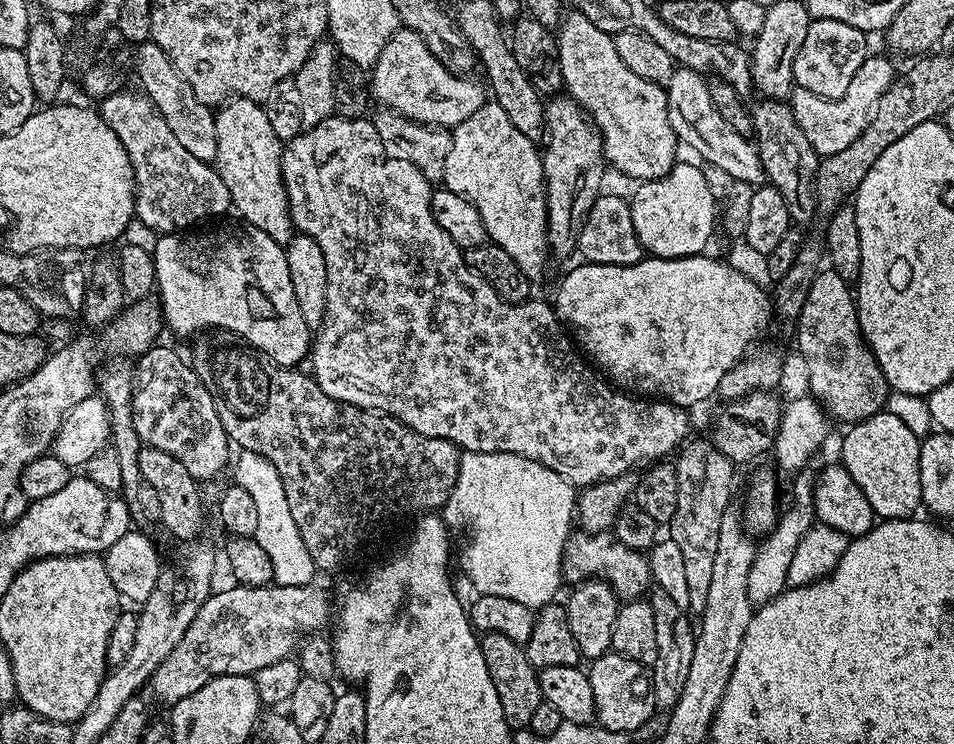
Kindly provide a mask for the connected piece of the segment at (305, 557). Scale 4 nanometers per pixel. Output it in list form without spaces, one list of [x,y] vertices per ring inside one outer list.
[[[241,451],[235,457],[236,477],[234,483],[242,486],[254,498],[255,508],[258,513],[258,530],[254,539],[274,566],[273,581],[282,587],[306,587],[316,580],[318,575],[316,563],[310,558],[310,550],[306,550],[306,542],[302,542],[302,534],[298,534],[298,526],[294,517],[290,515],[290,502],[286,502],[286,490],[282,486],[282,478],[278,478],[278,470],[253,452]]]

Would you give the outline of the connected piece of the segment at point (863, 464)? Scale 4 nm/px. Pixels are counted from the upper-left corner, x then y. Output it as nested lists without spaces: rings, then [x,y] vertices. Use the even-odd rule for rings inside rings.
[[[886,410],[865,420],[860,420],[845,432],[848,433],[845,434],[844,441],[840,444],[839,463],[843,464],[850,474],[850,478],[854,478],[854,482],[858,482],[862,494],[866,494],[866,502],[870,502],[873,513],[886,520],[902,520],[911,517],[915,513],[912,511],[921,507],[922,482],[918,470],[921,437],[916,436],[914,430],[910,430],[910,426],[906,426],[906,422],[902,422],[901,419]]]

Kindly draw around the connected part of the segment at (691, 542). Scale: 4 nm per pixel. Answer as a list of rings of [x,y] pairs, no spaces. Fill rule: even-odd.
[[[711,442],[691,444],[683,447],[674,460],[678,474],[678,507],[674,510],[674,518],[667,525],[666,532],[672,535],[672,540],[680,551],[678,563],[686,574],[690,609],[699,614],[706,606],[706,594],[714,575],[714,558],[718,554],[718,534],[722,530],[722,518],[730,508],[728,499],[732,496],[734,465]]]

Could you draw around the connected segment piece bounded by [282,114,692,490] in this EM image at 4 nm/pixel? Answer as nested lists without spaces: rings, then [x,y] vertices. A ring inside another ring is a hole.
[[[333,114],[330,118],[318,122],[318,126],[305,128],[298,133],[293,140],[283,145],[283,150],[282,174],[293,229],[312,238],[326,260],[325,314],[310,344],[310,376],[321,390],[330,394],[330,398],[347,404],[357,404],[359,408],[383,412],[386,416],[401,420],[405,426],[413,428],[418,434],[449,440],[464,452],[516,452],[519,456],[544,464],[580,490],[590,484],[614,478],[623,472],[639,469],[649,462],[668,458],[668,455],[671,457],[689,439],[688,431],[692,428],[692,420],[688,417],[689,409],[681,408],[678,404],[669,404],[663,398],[637,398],[627,391],[617,390],[607,379],[599,380],[592,373],[593,365],[578,351],[573,337],[566,331],[555,307],[549,301],[548,304],[544,300],[507,304],[496,293],[499,291],[493,285],[487,284],[468,266],[464,260],[464,253],[454,242],[454,238],[450,238],[450,234],[446,234],[446,230],[442,230],[442,226],[434,222],[433,181],[427,180],[422,170],[418,170],[418,166],[390,155],[386,146],[382,146],[382,138],[378,138],[378,130],[372,125],[371,119],[351,120]]]

